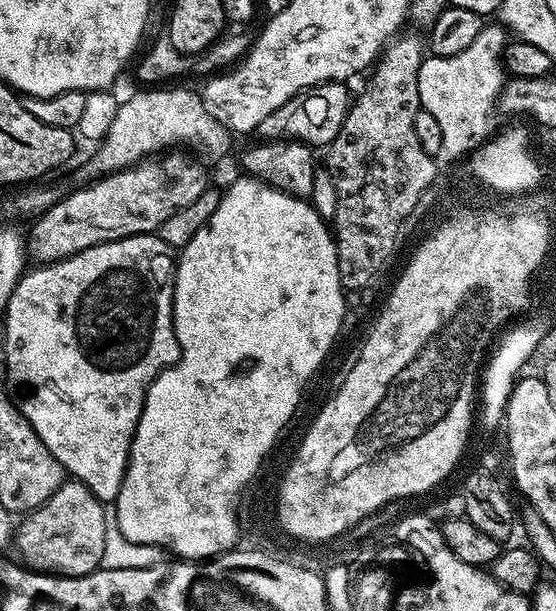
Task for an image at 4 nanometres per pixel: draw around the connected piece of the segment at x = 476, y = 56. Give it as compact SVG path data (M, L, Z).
M486 26L459 54L426 55L419 66L419 98L424 111L430 112L443 130L443 152L447 157L465 158L494 135L493 108L498 107L501 89L507 83L507 32L504 27Z

